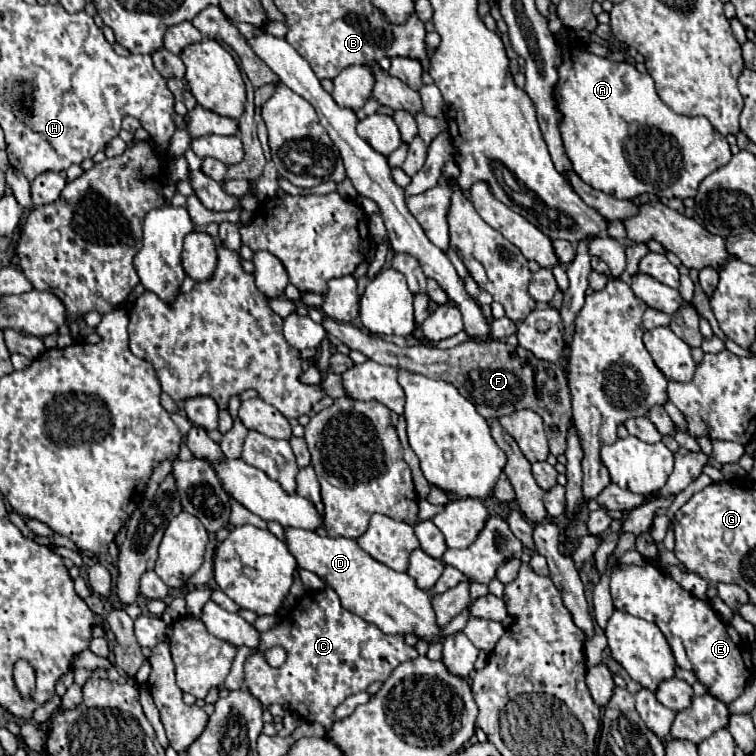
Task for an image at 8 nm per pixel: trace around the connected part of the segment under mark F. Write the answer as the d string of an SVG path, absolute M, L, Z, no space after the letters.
M323 318L323 328L327 330L329 336L349 346L349 350L357 350L377 364L387 364L393 368L403 366L407 370L425 374L429 378L451 382L469 402L477 406L477 412L485 416L487 420L501 418L519 408L535 410L545 422L551 454L559 456L565 452L567 448L565 434L567 434L569 420L571 420L571 396L569 396L567 378L561 372L561 366L557 366L555 362L539 360L527 350L519 346L509 346L507 342L501 342L501 340L495 340L495 342L491 340L487 344L477 344L469 340L449 350L437 350L437 348L427 348L427 346L401 348L401 346L395 346L393 342L375 340L369 334L361 332L357 326L347 324L347 322Z

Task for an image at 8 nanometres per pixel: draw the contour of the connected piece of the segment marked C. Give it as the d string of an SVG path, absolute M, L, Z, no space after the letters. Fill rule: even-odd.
M327 586L321 592L307 594L305 598L301 598L301 602L297 604L297 608L291 614L283 616L275 628L271 628L259 636L259 652L245 660L245 684L247 684L249 692L255 698L259 698L259 702L263 706L281 704L285 710L295 712L301 720L319 722L325 730L329 730L335 722L335 708L347 696L367 690L367 686L375 680L385 682L399 664L403 664L405 660L413 660L413 658L417 658L417 650L413 646L407 646L403 636L383 634L377 626L373 626L373 624L365 622L363 618L359 618L357 614L345 610L339 604L337 592ZM271 646L283 646L287 650L287 660L279 668L271 668L263 658L263 652Z

